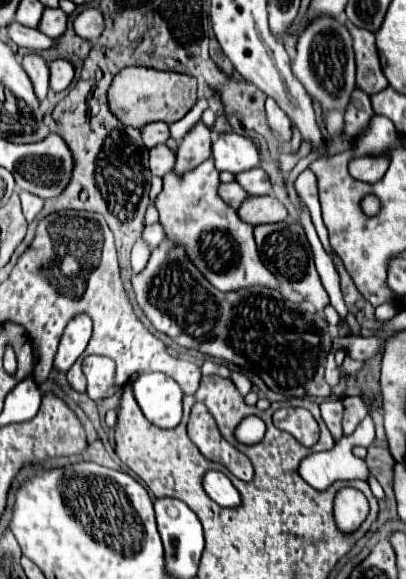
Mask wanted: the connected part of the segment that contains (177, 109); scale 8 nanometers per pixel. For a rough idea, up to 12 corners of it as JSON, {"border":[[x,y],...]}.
{"border":[[124,67],[108,89],[120,123],[174,123],[196,103],[196,79]]}

